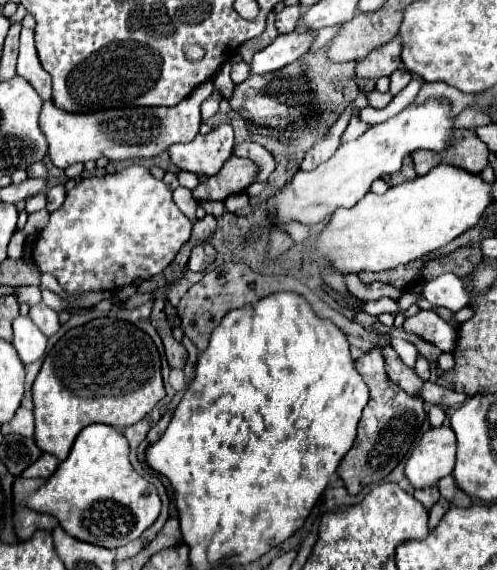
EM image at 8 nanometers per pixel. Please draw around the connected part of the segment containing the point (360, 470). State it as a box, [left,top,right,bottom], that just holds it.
[337,347,425,495]

